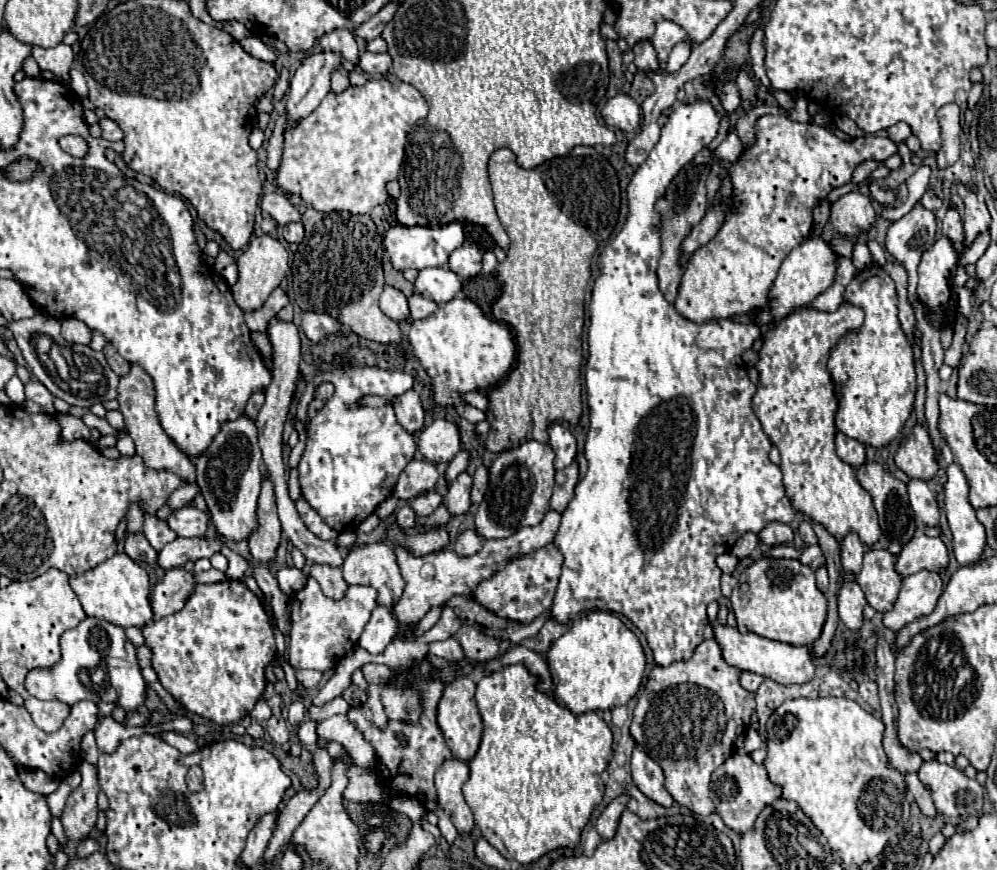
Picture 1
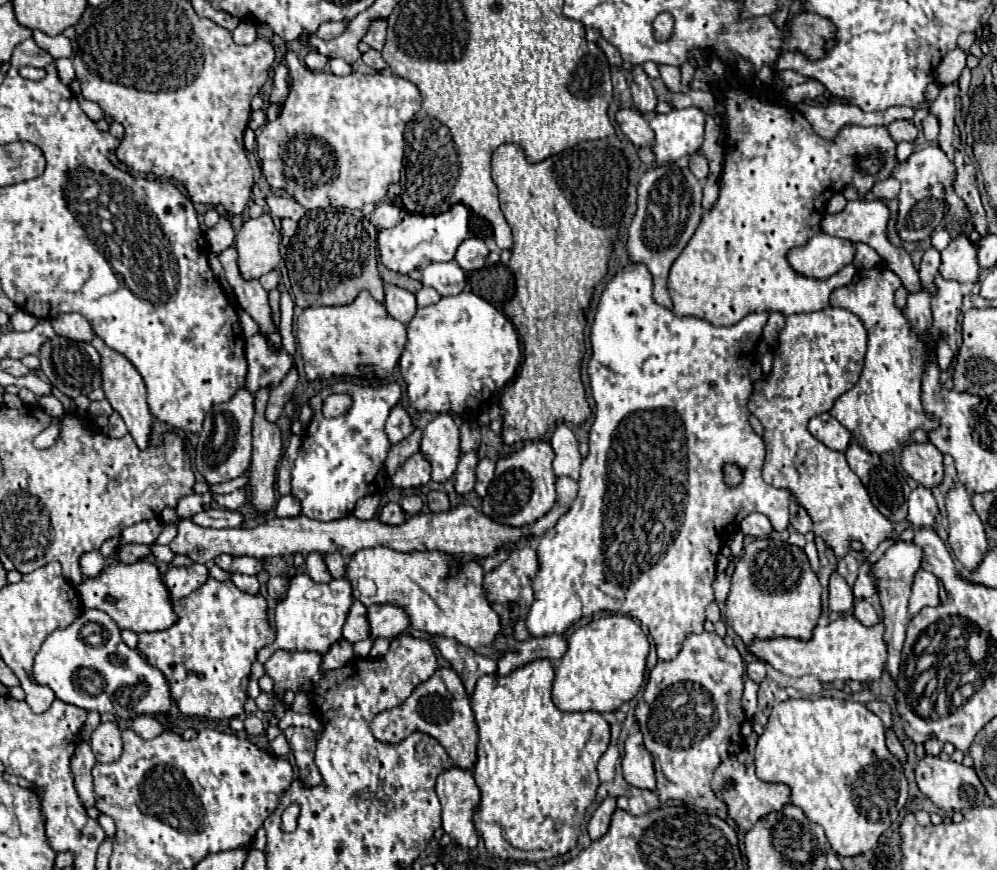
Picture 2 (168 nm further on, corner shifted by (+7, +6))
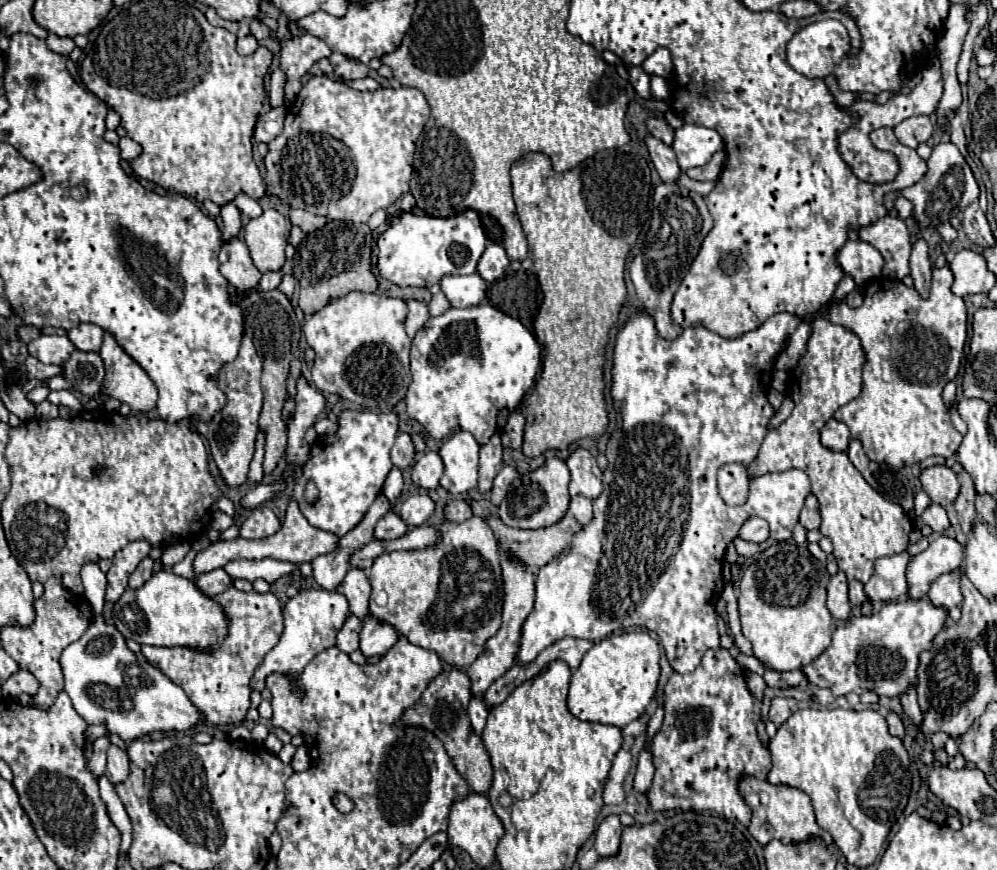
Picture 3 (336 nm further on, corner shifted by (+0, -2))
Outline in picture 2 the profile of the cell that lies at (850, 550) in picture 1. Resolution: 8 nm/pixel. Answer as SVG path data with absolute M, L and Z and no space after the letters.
M847 553L847 555L839 561L837 573L839 573L839 575L843 575L843 577L845 577L845 581L847 581L849 585L853 585L853 583L855 583L855 579L857 579L857 575L859 575L859 561L855 559L855 555Z

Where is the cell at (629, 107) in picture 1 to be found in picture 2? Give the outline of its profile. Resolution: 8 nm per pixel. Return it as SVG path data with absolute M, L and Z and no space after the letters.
M619 109L617 115L615 115L621 131L633 141L635 147L651 147L651 141L653 141L653 131L647 123L647 119L635 111L635 109Z

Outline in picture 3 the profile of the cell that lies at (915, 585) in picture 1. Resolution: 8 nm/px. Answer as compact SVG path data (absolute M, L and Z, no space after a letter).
M962 569L940 575L928 591L930 601L934 601L934 605L946 605L948 609L960 607L962 605L962 591L960 591L960 577L962 575L964 575Z

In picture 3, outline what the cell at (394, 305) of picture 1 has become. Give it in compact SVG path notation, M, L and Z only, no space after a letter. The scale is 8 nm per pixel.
M408 301L408 317L406 317L406 333L408 337L414 337L418 329L424 327L424 323L430 319L428 305L422 301Z

